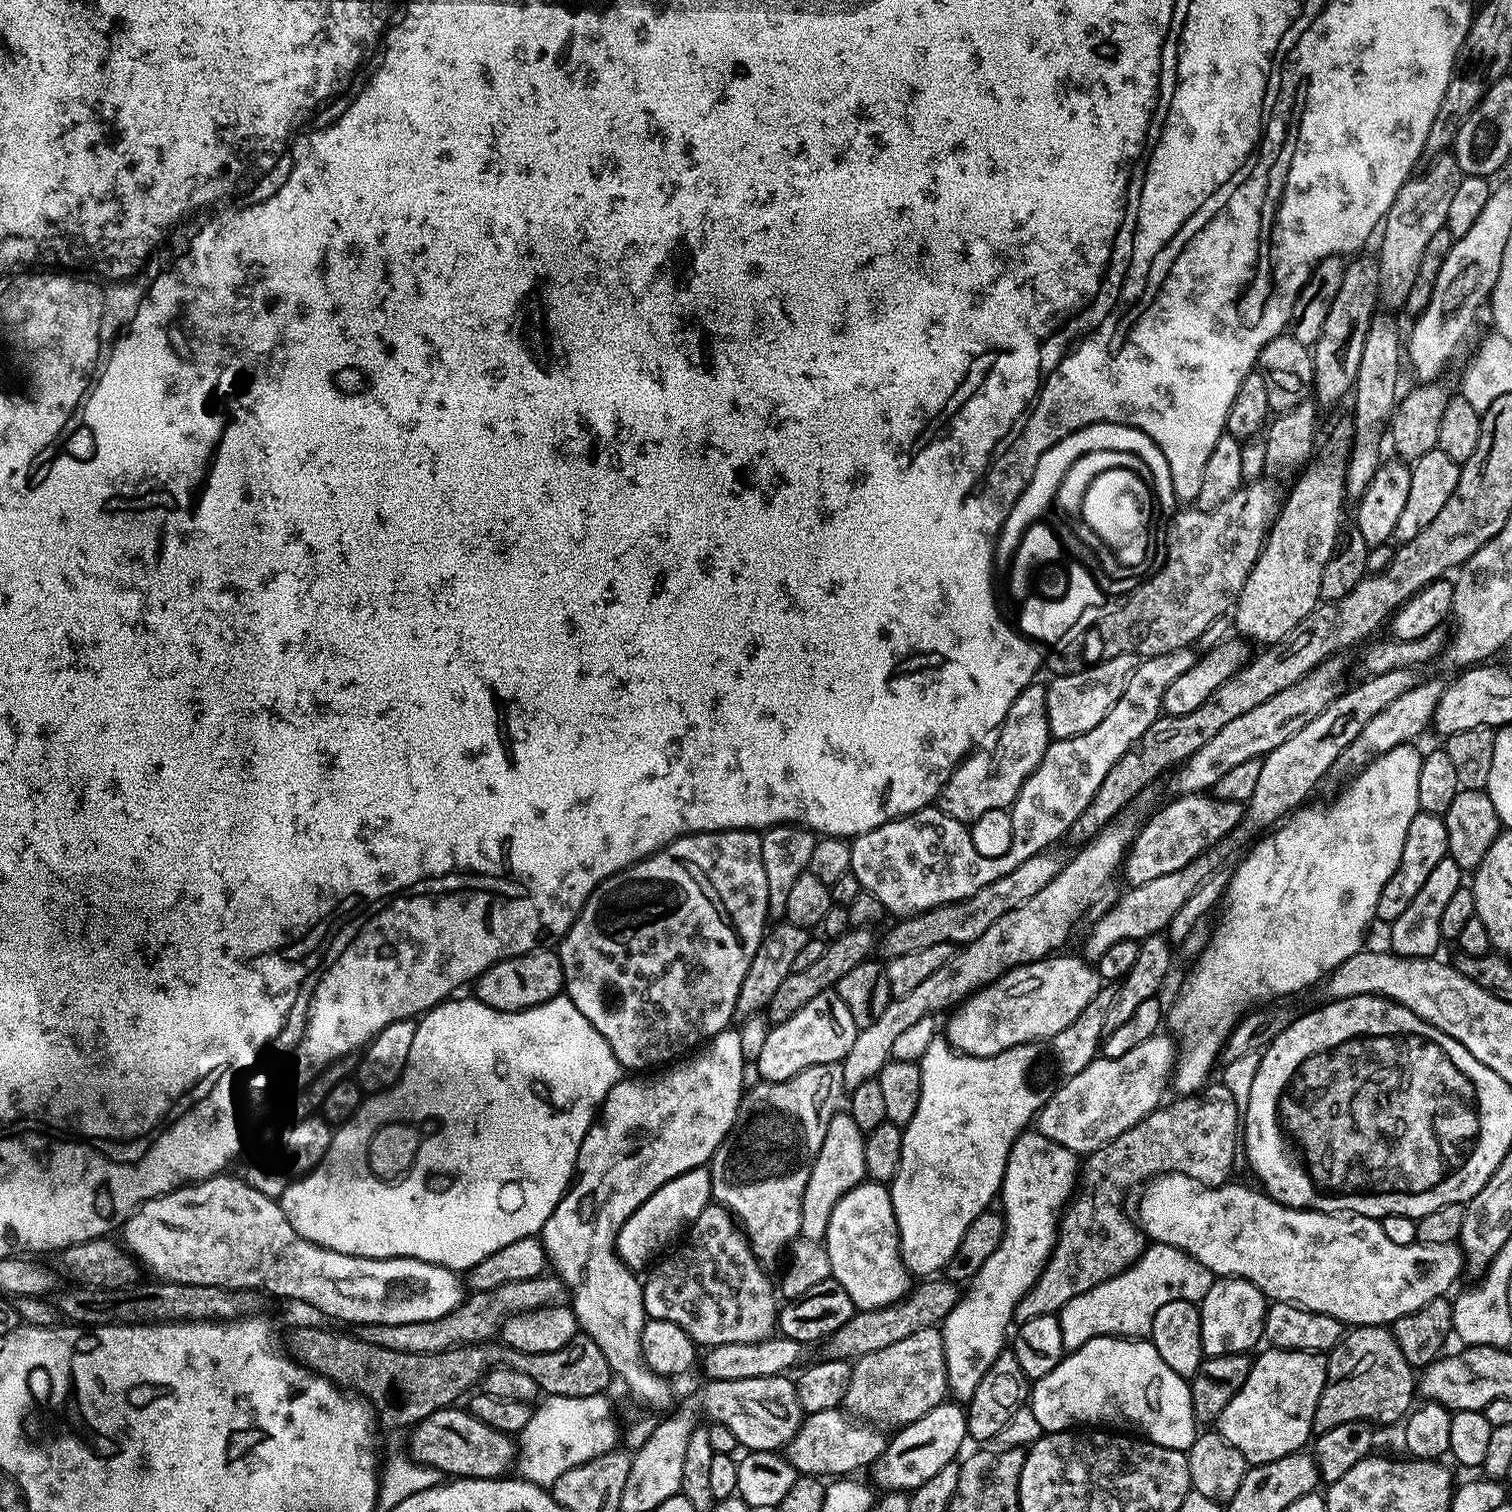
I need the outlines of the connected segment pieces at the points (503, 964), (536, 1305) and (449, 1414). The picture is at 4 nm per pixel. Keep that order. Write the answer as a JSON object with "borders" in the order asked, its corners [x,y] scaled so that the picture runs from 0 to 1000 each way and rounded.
{"borders":[[[[355,628],[349,630],[347,632],[339,632],[337,635],[330,635],[327,639],[324,639],[318,646],[313,649],[314,661],[317,661],[321,665],[333,669],[345,669],[349,667],[356,665],[358,663],[364,663],[364,660],[371,658],[373,656],[373,642],[370,632],[365,628]]],[[[360,843],[345,848],[335,848],[335,851],[327,851],[327,853],[312,854],[300,868],[292,872],[287,872],[285,874],[266,874],[266,877],[239,876],[237,883],[247,890],[255,890],[255,893],[263,893],[269,896],[290,896],[298,892],[325,887],[337,871],[344,868],[363,865],[365,862],[373,862],[374,860],[374,853],[370,845]]],[[[304,930],[290,932],[274,942],[272,947],[272,965],[296,978],[308,976],[314,979],[329,979],[335,977],[341,968],[342,953],[337,948],[321,943],[321,940],[313,938],[312,934]]]]}

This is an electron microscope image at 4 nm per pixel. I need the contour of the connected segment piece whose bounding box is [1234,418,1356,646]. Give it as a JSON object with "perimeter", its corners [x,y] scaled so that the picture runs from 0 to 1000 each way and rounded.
{"perimeter":[[[889,276],[881,283],[878,292],[874,294],[872,298],[866,304],[864,308],[859,313],[860,316],[857,321],[849,329],[846,339],[844,339],[844,345],[839,350],[839,354],[836,356],[836,363],[829,372],[827,380],[824,382],[824,388],[821,388],[819,394],[816,400],[816,415],[823,424],[829,427],[838,427],[845,426],[864,409],[870,400],[874,399],[873,386],[874,385],[874,377],[882,364],[884,354],[886,353],[888,343],[886,341],[889,339],[890,329],[889,327],[889,319],[890,319],[890,311],[892,310],[892,302],[894,298],[895,288],[897,282],[894,277]]]}

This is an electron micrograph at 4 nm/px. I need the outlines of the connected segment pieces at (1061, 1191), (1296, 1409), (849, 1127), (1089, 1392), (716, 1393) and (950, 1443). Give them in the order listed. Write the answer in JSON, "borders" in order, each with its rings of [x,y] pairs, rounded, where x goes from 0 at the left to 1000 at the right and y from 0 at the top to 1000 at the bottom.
{"borders":[[[[678,747],[671,755],[660,789],[664,794],[663,821],[652,832],[623,876],[627,919],[633,927],[640,927],[643,924],[649,909],[655,906],[655,901],[665,894],[673,861],[683,853],[697,827],[701,806],[713,785],[715,772],[712,763],[694,755],[688,749]]],[[[839,891],[833,897],[829,899],[828,905],[821,914],[819,922],[811,927],[811,930],[807,933],[806,946],[813,956],[816,956],[825,965],[826,969],[843,967],[854,960],[860,960],[863,957],[865,950],[868,949],[868,941],[869,940],[869,933],[872,933],[872,925],[874,925],[874,919],[878,908],[878,901],[875,896],[870,894],[856,894],[850,892]]],[[[554,735],[546,745],[546,753],[544,753],[544,761],[537,770],[533,787],[530,790],[530,806],[529,806],[529,817],[532,820],[544,821],[546,811],[549,811],[549,803],[554,798],[554,792],[565,784],[572,782],[573,763],[571,752],[573,749],[565,742],[560,735]]],[[[725,884],[722,886],[718,888],[715,892],[707,894],[702,899],[700,903],[697,903],[697,906],[694,906],[694,909],[692,909],[688,913],[685,913],[681,918],[681,930],[684,933],[684,938],[687,938],[687,943],[689,943],[691,948],[694,947],[706,947],[710,943],[735,943],[733,942],[747,942],[756,952],[761,952],[766,956],[771,956],[774,959],[779,959],[785,961],[790,954],[792,949],[792,942],[791,941],[791,936],[788,932],[788,925],[787,925],[787,915],[784,911],[780,910],[776,906],[774,906],[774,903],[771,903],[771,901],[769,901],[769,896],[766,896],[766,893],[763,890],[761,886],[744,886],[743,884]]],[[[510,909],[505,911],[492,911],[478,914],[470,913],[463,921],[463,930],[472,941],[480,942],[485,946],[487,954],[494,960],[510,960],[518,958],[530,943],[532,933],[527,925],[526,913],[521,909]]],[[[625,927],[618,930],[618,933],[615,933],[615,935],[607,938],[607,940],[602,940],[588,952],[586,959],[583,959],[582,964],[575,970],[577,979],[576,979],[576,981],[580,985],[581,985],[581,983],[585,984],[582,985],[597,987],[599,988],[603,987],[604,984],[610,983],[610,980],[618,978],[618,975],[620,975],[620,972],[623,972],[623,970],[630,968],[636,962],[635,957],[637,956],[638,952],[640,953],[640,952],[640,935],[634,928]]]]}

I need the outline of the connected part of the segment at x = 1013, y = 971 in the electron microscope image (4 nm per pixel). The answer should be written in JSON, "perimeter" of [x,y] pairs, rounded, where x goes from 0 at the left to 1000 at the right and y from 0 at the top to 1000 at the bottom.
{"perimeter":[[[696,631],[691,632],[690,635],[683,635],[680,638],[673,638],[671,640],[667,641],[655,651],[651,651],[647,656],[643,657],[640,664],[633,672],[627,675],[627,678],[624,678],[623,683],[628,692],[632,693],[636,698],[657,698],[663,697],[663,694],[668,694],[674,690],[683,689],[693,689],[699,685],[716,668],[718,668],[721,660],[726,657],[729,653],[727,643],[720,636],[712,632]]]}

